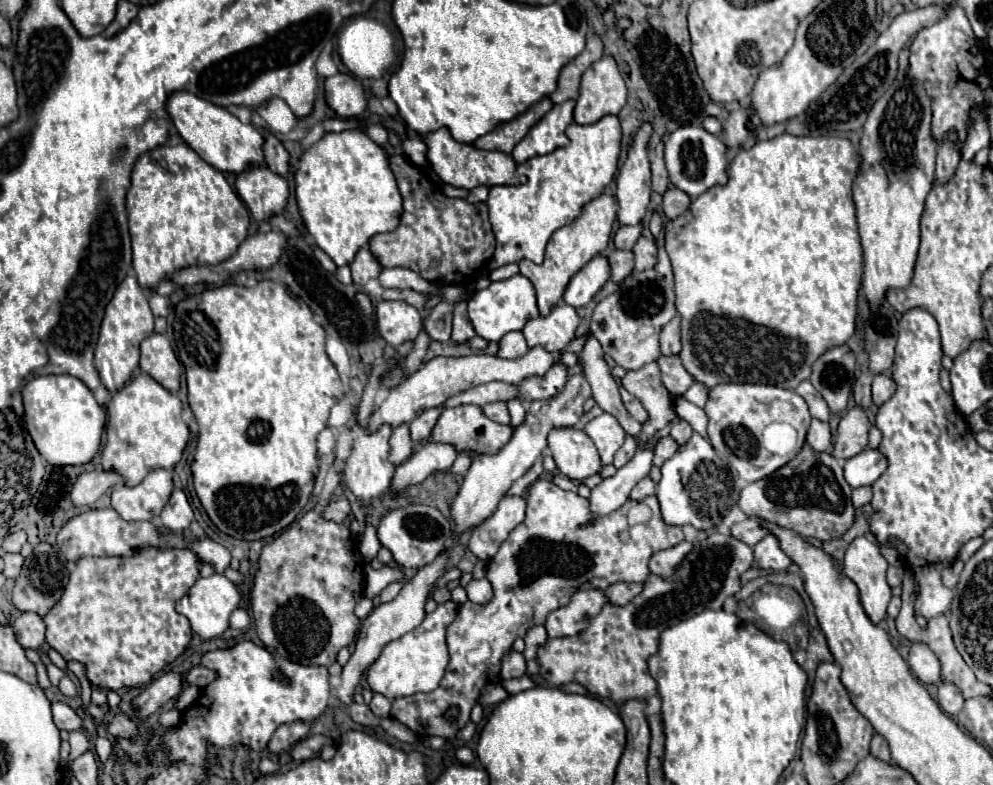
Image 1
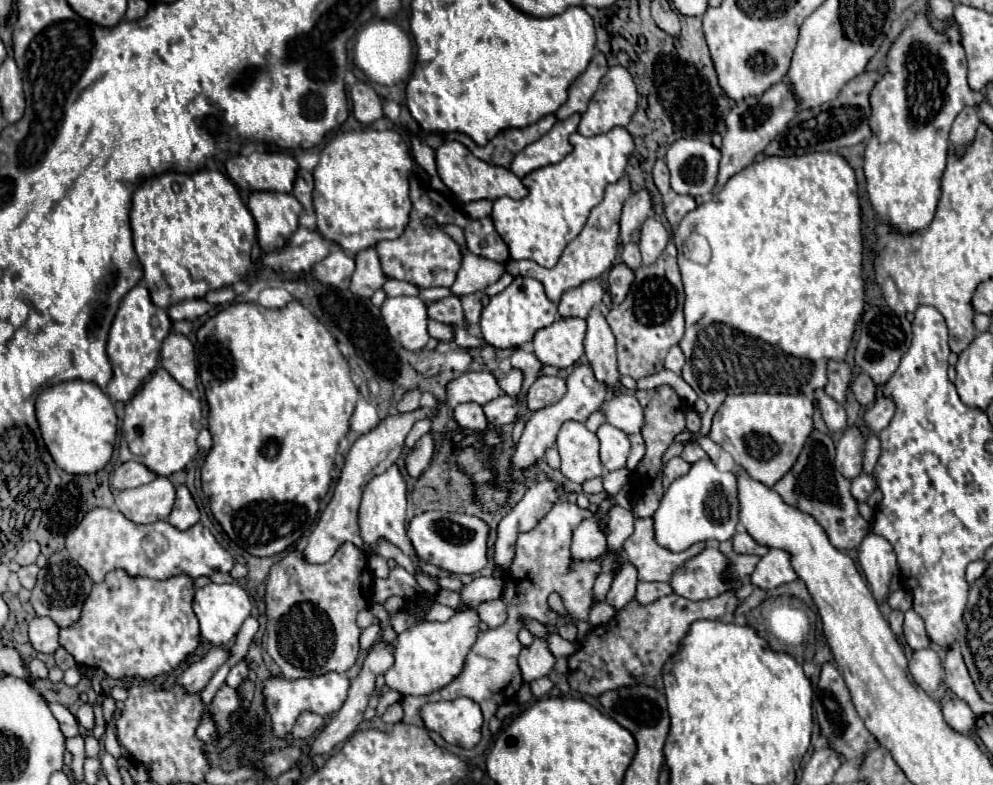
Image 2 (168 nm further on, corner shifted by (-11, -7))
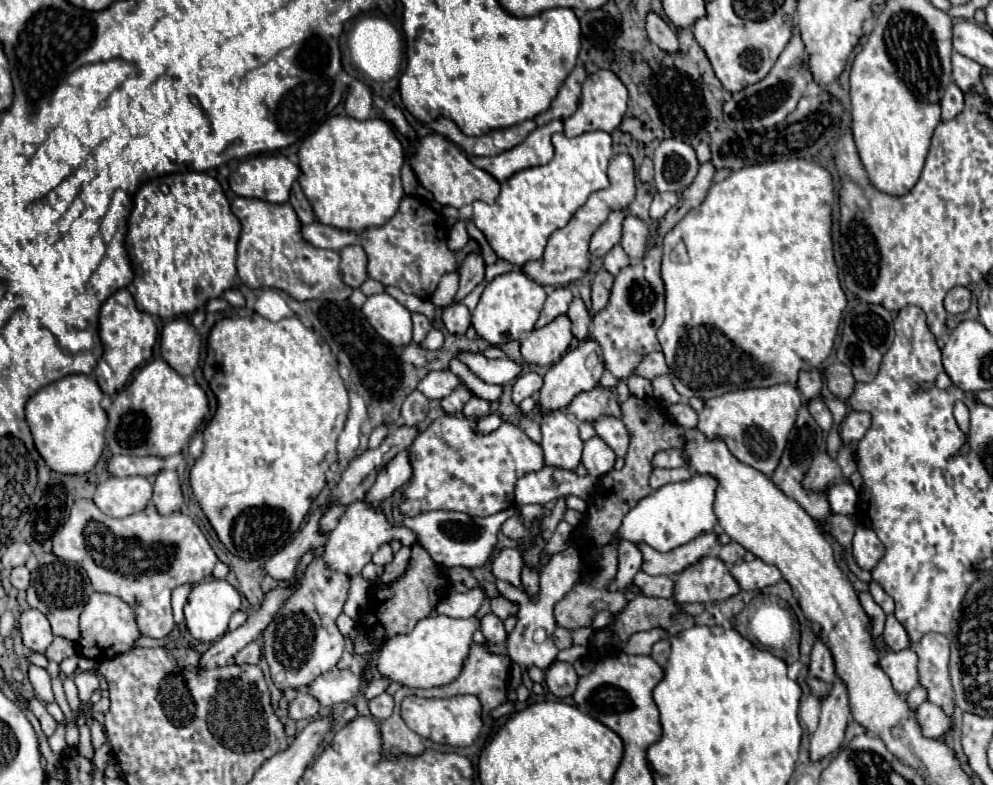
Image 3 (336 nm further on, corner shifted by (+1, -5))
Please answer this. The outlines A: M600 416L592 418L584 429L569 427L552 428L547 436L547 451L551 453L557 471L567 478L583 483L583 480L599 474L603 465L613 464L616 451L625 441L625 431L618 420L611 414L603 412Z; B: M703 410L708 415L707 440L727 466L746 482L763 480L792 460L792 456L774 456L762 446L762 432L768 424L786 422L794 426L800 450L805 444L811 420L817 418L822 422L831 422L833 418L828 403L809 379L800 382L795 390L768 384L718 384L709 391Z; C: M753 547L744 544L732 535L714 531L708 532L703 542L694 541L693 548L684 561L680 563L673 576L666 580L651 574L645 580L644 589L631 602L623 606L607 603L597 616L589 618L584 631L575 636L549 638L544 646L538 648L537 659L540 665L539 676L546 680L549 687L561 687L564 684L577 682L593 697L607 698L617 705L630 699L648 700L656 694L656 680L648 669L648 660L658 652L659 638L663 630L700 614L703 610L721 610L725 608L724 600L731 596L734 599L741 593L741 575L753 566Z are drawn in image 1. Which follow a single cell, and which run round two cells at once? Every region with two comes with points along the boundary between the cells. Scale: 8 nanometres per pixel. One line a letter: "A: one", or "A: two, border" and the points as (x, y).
A: two, border (584, 429), (583, 431), (595, 445), (599, 459), (603, 464)
B: two, border (795, 390), (807, 405), (812, 419)
C: one

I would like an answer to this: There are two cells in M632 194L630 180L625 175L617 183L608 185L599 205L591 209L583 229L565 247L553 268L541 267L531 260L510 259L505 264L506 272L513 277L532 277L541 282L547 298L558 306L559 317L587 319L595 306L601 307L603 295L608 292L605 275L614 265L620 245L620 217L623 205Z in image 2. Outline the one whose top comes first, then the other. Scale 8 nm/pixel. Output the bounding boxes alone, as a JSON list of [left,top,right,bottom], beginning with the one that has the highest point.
[[505,175,632,305],[558,277,608,319]]

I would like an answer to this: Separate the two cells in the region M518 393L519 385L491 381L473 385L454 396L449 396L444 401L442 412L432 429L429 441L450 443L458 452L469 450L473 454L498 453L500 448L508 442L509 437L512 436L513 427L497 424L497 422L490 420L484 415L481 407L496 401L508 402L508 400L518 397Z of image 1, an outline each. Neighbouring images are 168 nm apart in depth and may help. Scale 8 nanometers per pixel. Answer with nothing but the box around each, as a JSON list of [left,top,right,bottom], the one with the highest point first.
[[443,381,519,407],[429,404,513,454]]

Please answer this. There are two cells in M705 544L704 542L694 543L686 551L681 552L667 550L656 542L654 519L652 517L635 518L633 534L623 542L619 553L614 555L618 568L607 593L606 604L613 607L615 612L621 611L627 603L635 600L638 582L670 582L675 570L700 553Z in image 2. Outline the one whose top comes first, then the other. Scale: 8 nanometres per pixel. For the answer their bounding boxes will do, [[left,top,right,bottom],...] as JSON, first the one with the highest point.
[[614,517,706,582],[606,564,638,611]]

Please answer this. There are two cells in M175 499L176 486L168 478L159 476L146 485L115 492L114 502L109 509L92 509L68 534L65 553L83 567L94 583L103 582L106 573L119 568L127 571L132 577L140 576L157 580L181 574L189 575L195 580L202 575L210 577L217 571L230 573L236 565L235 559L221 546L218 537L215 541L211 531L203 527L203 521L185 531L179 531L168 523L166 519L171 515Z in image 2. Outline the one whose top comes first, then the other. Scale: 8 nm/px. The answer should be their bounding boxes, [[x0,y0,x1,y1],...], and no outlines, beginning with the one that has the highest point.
[[112,477,176,524],[65,506,236,583]]

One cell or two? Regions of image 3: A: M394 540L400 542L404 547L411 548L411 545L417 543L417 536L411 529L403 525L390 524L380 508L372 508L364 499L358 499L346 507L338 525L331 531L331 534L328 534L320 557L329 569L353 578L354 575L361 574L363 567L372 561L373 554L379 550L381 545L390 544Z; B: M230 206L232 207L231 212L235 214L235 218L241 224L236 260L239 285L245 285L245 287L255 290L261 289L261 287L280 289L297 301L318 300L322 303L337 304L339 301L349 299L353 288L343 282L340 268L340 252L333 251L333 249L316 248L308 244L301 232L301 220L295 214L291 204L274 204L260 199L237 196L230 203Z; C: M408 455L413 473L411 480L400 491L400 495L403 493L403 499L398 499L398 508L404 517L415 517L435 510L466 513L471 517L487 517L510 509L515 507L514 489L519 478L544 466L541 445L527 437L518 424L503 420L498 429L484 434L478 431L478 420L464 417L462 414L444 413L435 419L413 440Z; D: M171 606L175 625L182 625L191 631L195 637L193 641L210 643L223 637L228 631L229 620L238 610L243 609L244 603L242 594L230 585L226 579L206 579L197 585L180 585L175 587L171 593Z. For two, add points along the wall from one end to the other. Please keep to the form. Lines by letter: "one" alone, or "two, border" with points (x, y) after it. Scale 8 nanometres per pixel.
A: one
B: one
C: one
D: two, border (192, 586), (187, 596), (188, 599), (183, 606), (183, 625)

